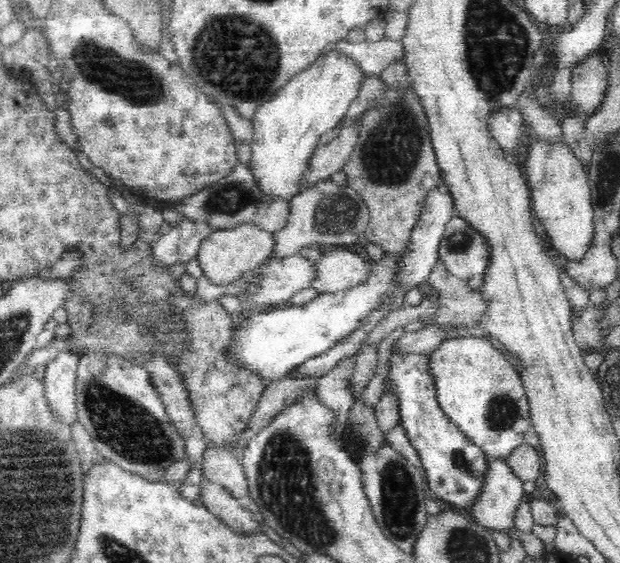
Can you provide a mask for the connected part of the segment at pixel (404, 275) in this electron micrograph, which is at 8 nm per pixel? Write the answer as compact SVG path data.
M441 176L439 182L427 191L419 220L412 228L403 252L386 252L379 260L371 259L364 279L343 292L319 293L303 305L293 305L285 310L274 308L267 314L246 315L237 321L232 357L269 381L290 373L298 378L323 378L343 358L355 356L358 346L381 322L383 315L403 306L403 294L407 290L426 281L432 265L439 259L438 246L445 227L455 213L453 195Z

